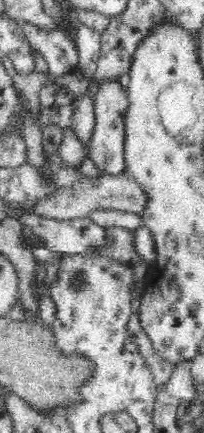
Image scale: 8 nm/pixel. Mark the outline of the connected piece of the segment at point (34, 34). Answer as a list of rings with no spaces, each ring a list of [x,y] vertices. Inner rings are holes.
[[[22,23],[22,28],[30,46],[37,49],[47,61],[49,72],[64,76],[80,70],[78,49],[68,29],[46,33],[28,23]]]

